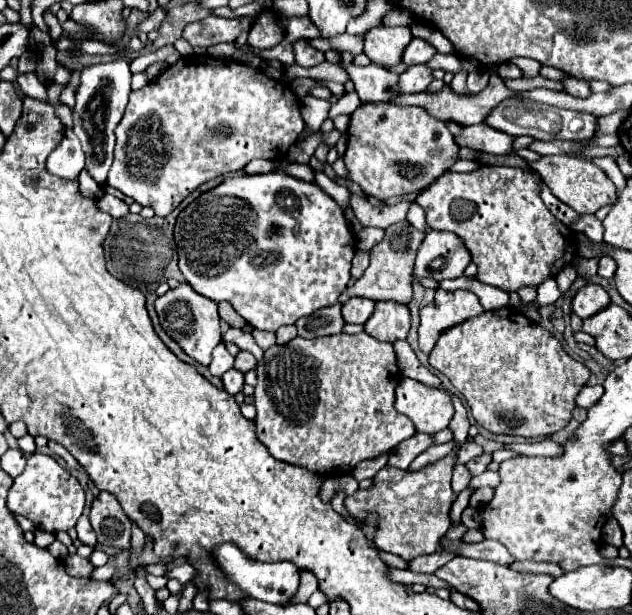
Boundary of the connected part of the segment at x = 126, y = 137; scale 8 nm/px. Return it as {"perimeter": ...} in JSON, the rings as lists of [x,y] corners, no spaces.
{"perimeter":[[[192,55],[166,67],[144,89],[132,91],[126,113],[116,127],[116,149],[108,185],[132,197],[138,205],[152,207],[158,217],[166,217],[206,181],[242,171],[252,159],[285,158],[288,147],[296,143],[304,129],[300,102],[289,87],[262,83],[256,79],[256,73],[258,69],[238,61]]]}

